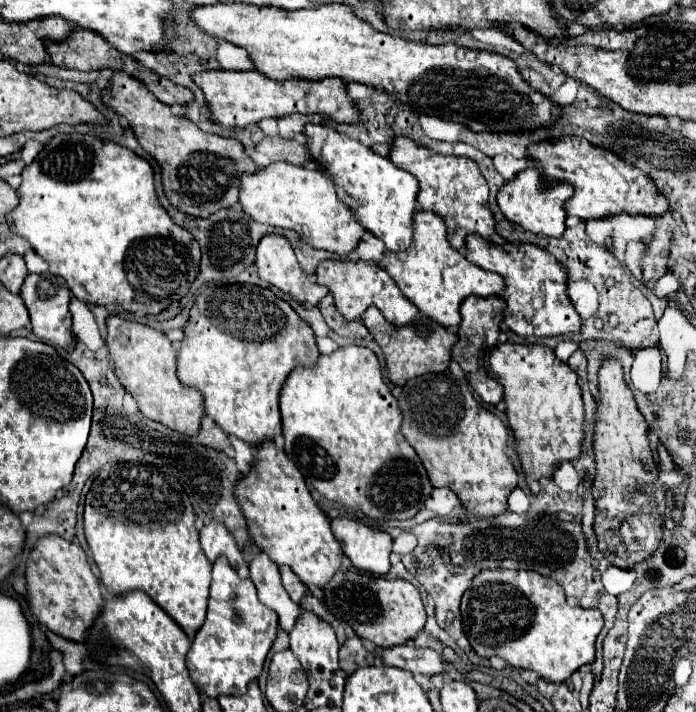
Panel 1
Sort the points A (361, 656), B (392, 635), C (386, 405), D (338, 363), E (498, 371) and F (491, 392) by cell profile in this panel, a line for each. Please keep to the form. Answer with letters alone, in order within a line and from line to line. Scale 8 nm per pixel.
A
B
C D
E
F

